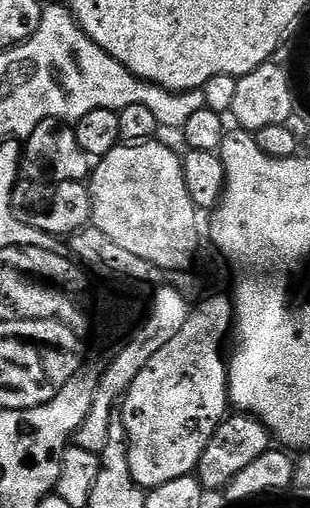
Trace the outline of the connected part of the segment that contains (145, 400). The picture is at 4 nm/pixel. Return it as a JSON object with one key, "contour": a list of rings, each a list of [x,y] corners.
{"contour":[[[185,323],[182,330],[142,368],[122,398],[130,475],[145,491],[193,476],[200,468],[202,451],[230,413],[230,365],[224,362],[222,343],[192,337],[192,323]]]}

